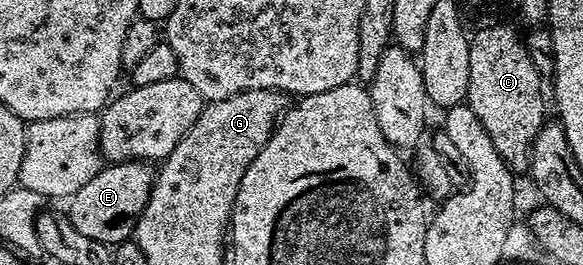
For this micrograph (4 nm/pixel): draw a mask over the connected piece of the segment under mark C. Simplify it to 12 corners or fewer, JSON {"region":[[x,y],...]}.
{"region":[[511,25],[470,34],[466,105],[512,171],[531,164],[545,79]]}

